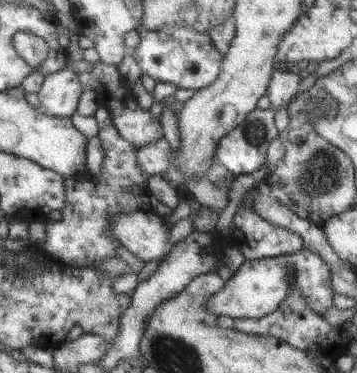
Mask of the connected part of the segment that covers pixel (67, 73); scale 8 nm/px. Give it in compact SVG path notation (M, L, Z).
M69 67L64 71L48 75L48 81L40 93L43 108L48 114L72 118L80 109L85 90L79 75Z

